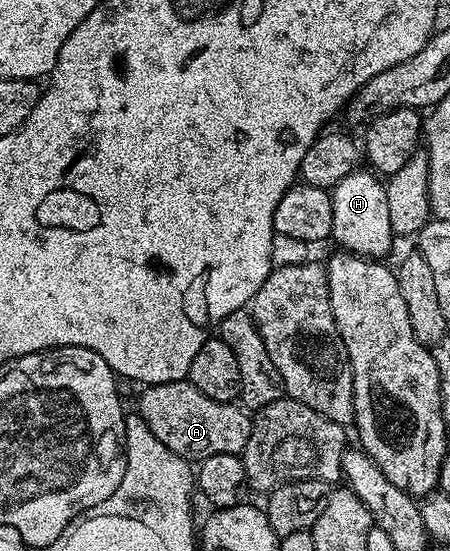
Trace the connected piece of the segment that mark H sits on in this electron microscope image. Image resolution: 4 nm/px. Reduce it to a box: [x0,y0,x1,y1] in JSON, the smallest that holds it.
[331,169,395,260]

